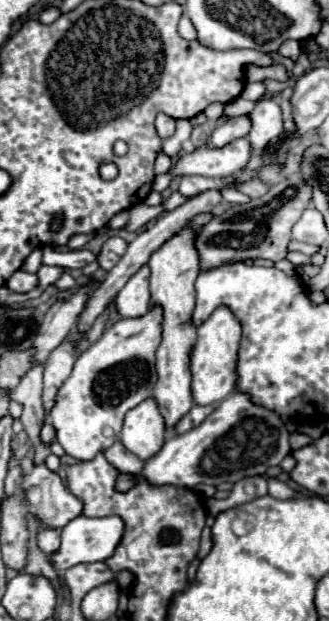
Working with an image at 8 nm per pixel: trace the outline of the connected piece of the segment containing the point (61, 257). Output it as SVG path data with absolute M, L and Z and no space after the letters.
M43 247L43 265L59 265L65 269L83 269L93 263L95 255L87 249L55 251L51 247Z

